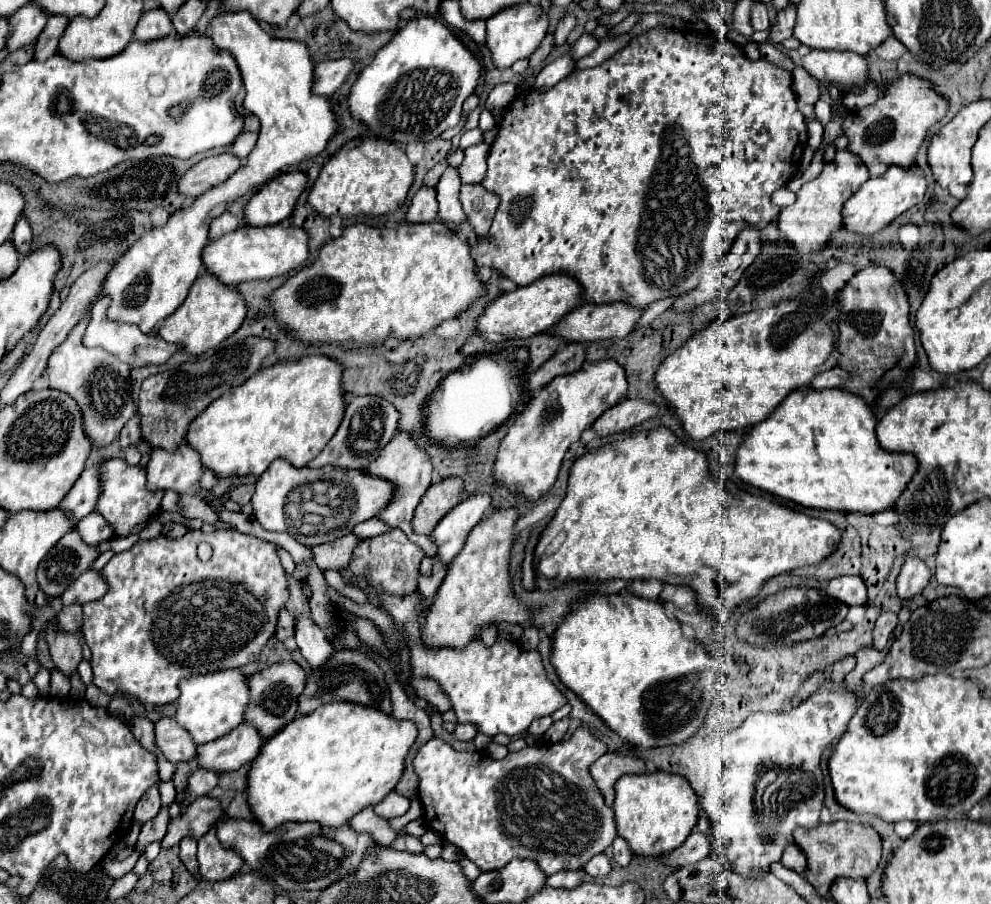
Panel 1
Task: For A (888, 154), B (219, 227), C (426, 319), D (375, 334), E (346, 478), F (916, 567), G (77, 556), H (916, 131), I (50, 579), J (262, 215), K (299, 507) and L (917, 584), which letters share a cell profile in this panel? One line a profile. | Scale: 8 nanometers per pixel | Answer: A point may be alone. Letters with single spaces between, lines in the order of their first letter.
A H
B
C D
E K
F L
G I
J

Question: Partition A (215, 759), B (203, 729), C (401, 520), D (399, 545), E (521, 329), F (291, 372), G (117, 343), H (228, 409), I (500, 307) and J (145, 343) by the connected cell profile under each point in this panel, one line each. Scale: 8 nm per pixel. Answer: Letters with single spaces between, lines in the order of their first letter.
A
B
C
D
E I
F H
G J

